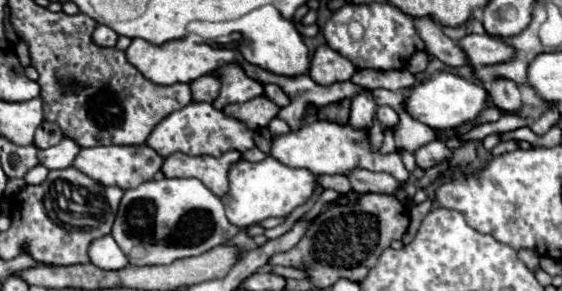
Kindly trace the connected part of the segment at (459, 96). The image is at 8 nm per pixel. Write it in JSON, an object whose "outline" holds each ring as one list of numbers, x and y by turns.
{"outline":[[442,71,428,79,426,83,418,83,412,87,412,95,406,101,406,111,422,121,424,125,432,129,454,129,460,125,474,125,478,121,478,115,490,107,490,95,486,93,484,87,458,77,454,73]]}

